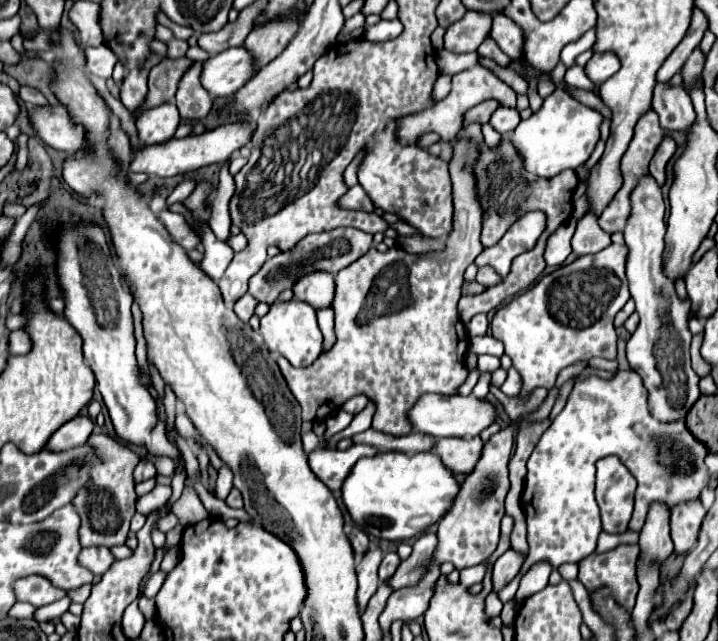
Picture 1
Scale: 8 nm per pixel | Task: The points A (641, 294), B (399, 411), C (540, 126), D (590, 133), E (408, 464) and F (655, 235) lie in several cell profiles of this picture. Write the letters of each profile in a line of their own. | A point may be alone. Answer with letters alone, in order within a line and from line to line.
A F
B
C D
E

